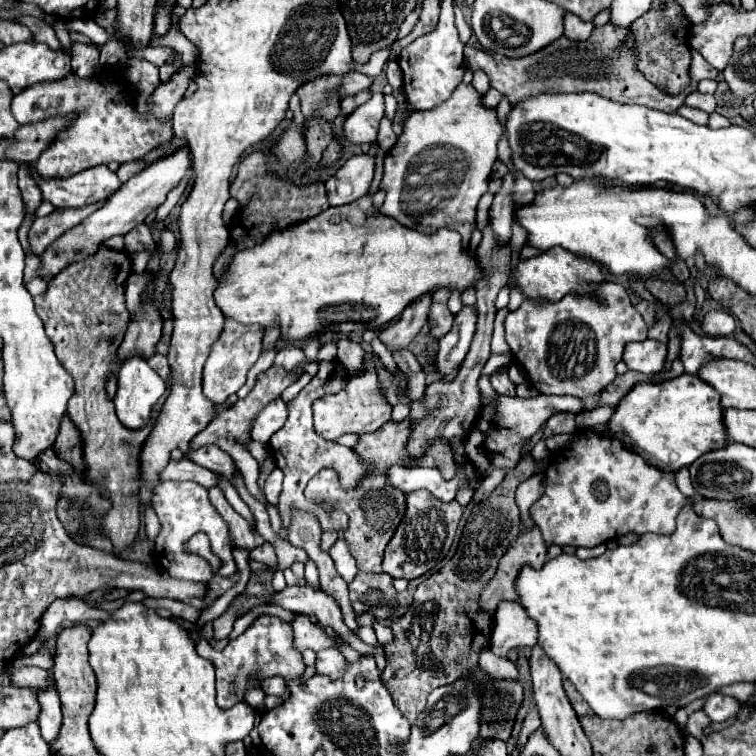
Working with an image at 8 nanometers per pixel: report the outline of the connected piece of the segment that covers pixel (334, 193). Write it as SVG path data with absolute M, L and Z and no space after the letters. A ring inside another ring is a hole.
M357 155L345 161L345 165L325 183L329 203L345 205L367 195L373 181L373 167L375 161L369 155Z

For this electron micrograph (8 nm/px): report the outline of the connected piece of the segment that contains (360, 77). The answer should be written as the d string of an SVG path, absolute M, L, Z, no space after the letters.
M353 71L353 73L345 75L345 81L343 81L343 87L339 89L339 93L341 93L341 97L347 97L347 95L353 95L353 93L369 89L369 87L371 87L371 77Z

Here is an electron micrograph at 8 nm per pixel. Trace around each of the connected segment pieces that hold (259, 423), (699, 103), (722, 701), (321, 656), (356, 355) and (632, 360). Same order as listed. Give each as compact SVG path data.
M281 398L271 401L253 422L251 439L263 444L268 443L271 436L285 423L285 407L287 403Z
M687 99L685 103L689 107L697 107L697 109L705 111L705 113L713 113L715 107L717 107L717 101L715 99Z
M715 697L715 699L707 699L703 705L703 711L709 715L711 721L727 721L729 717L737 715L737 711L741 709L741 703L735 697Z
M329 647L329 649L317 653L317 663L315 663L317 675L325 675L329 679L339 679L345 675L345 669L347 669L347 659L341 655L341 651L337 647Z
M339 339L337 341L337 361L341 361L349 371L355 375L361 373L363 367L363 347L351 339Z
M645 339L645 341L627 343L623 351L623 361L633 371L657 373L663 367L665 355L667 355L667 345L663 345L657 339Z

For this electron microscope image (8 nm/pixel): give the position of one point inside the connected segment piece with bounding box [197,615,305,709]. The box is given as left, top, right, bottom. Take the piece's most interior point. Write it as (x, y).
(266, 649)

